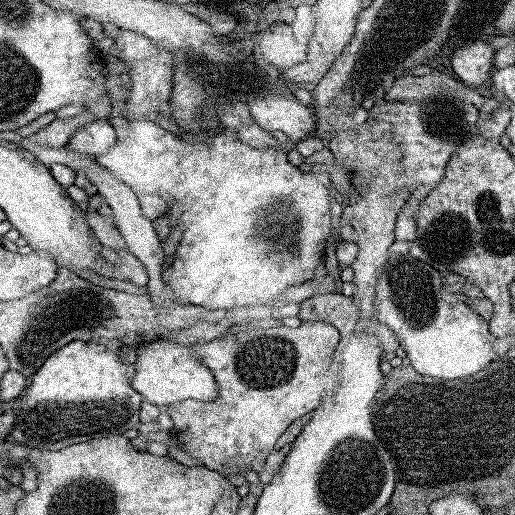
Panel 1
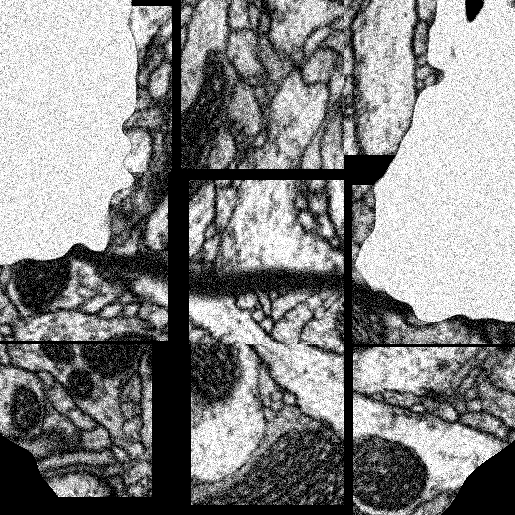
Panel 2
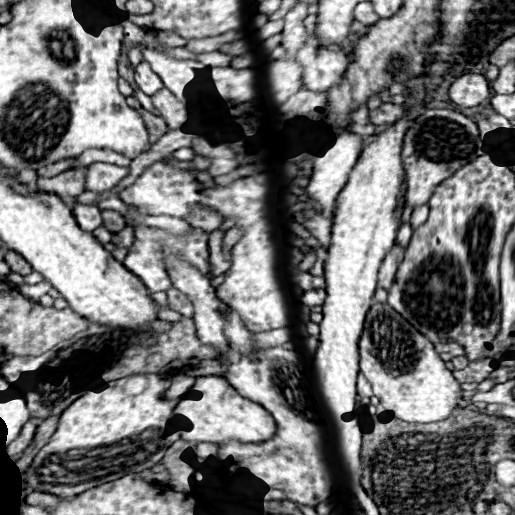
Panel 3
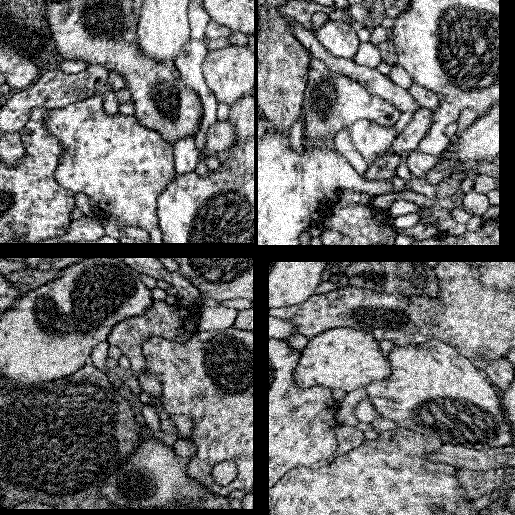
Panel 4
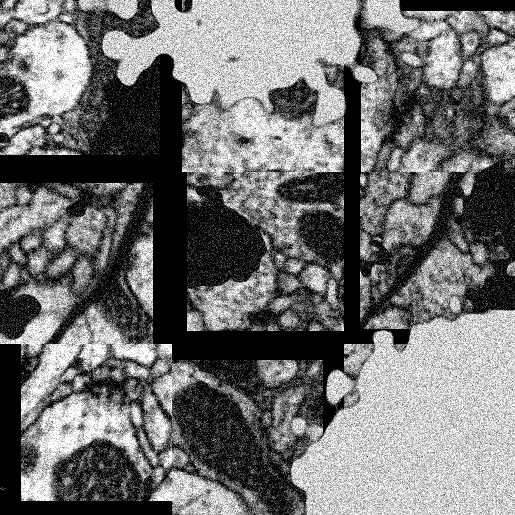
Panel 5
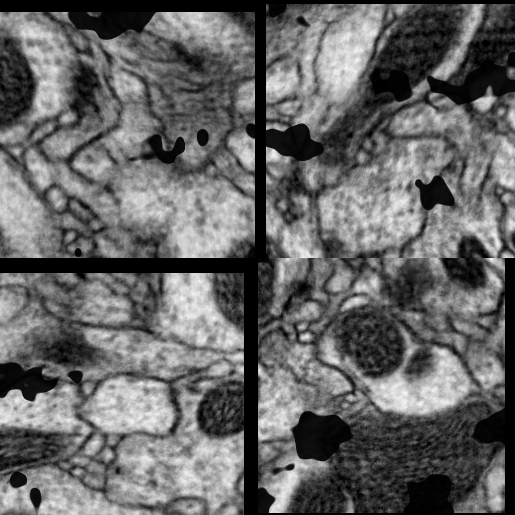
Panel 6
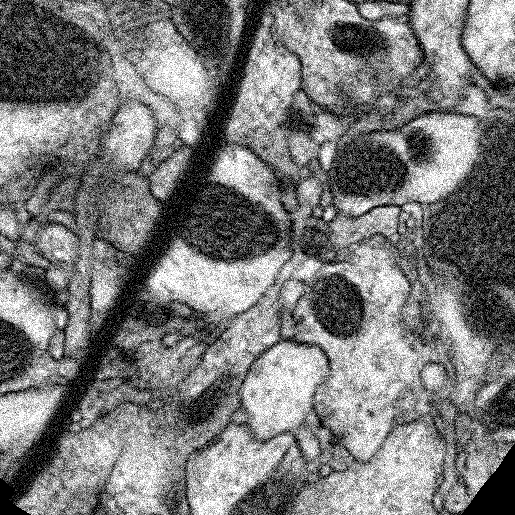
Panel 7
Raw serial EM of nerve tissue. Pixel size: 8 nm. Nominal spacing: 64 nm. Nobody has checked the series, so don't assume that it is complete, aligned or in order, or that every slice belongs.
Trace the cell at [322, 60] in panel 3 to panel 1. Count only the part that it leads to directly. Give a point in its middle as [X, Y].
[315, 57]

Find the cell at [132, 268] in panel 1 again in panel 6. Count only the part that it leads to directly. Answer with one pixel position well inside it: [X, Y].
[92, 302]

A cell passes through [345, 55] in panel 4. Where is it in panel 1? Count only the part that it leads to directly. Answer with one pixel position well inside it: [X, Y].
[137, 49]

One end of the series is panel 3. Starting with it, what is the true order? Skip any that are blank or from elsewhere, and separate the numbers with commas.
3, 2, 1, 5, 6, 7, 4

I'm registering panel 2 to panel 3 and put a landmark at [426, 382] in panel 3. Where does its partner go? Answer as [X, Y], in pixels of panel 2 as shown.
[205, 423]

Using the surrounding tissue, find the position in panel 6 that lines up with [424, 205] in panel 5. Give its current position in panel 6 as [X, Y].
[291, 394]

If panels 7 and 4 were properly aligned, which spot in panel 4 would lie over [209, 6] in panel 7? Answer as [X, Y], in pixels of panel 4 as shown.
[98, 19]

